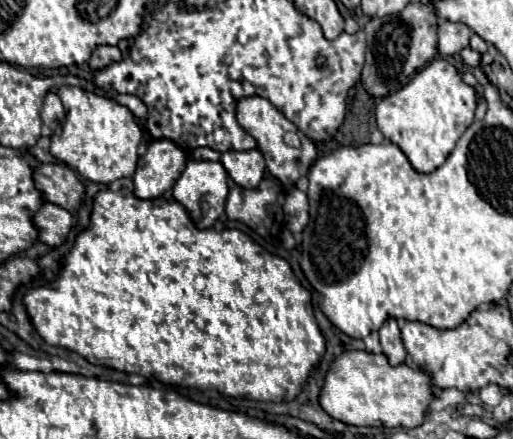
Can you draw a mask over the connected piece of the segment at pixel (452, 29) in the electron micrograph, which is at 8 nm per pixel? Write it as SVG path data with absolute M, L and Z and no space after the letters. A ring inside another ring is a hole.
M439 20L437 36L439 36L439 54L441 56L453 56L467 46L471 30L465 24Z

